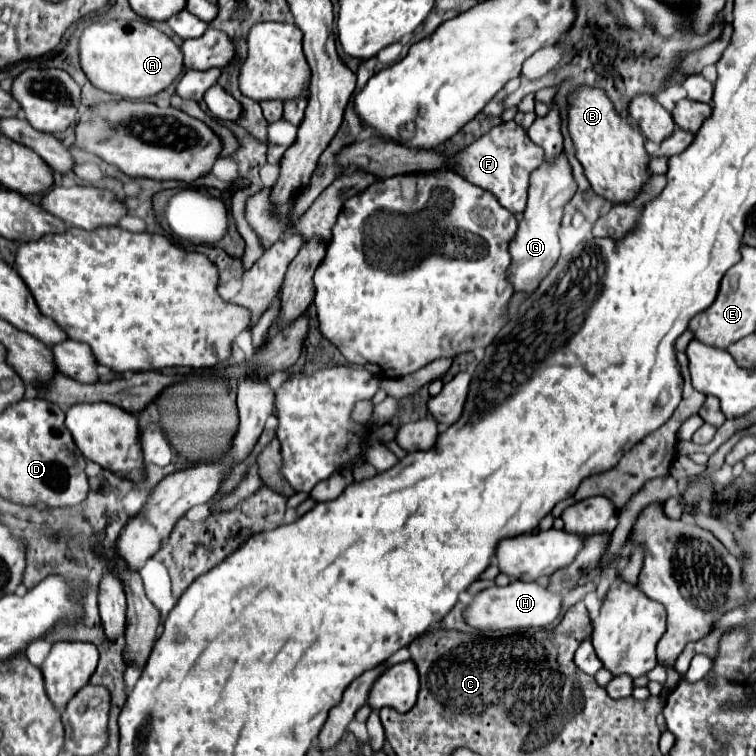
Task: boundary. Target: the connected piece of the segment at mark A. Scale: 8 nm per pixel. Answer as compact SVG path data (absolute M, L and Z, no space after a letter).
M148 21L92 23L80 37L80 63L94 87L134 101L158 95L182 75L180 47Z

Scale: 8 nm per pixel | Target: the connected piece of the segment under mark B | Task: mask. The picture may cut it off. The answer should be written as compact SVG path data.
M582 87L574 91L568 121L576 157L582 163L592 189L610 203L626 203L626 199L634 199L634 195L638 195L650 179L650 155L644 149L644 137L632 129L628 119L616 113L606 93L596 87Z

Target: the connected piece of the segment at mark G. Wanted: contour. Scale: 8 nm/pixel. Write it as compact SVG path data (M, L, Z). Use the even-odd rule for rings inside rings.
M566 153L558 155L554 163L542 163L532 175L530 175L530 189L528 189L528 205L524 211L524 217L518 225L518 235L514 237L510 245L512 265L510 265L510 281L514 285L514 291L526 291L528 295L538 287L542 277L554 267L554 263L560 257L560 241L558 241L558 229L564 205L574 197L578 185L572 177L572 167L568 163Z

